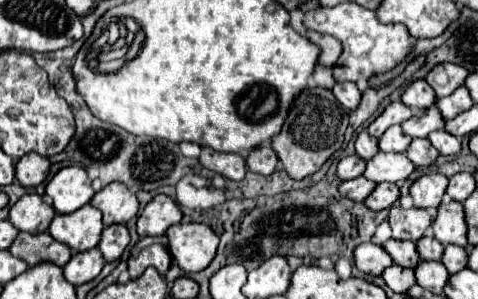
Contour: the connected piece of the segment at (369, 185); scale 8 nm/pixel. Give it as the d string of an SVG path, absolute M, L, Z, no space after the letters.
M358 176L358 178L352 178L352 180L346 180L346 182L340 182L338 190L342 192L342 196L354 200L354 202L362 202L372 190L374 190L374 182L366 180L364 176Z

